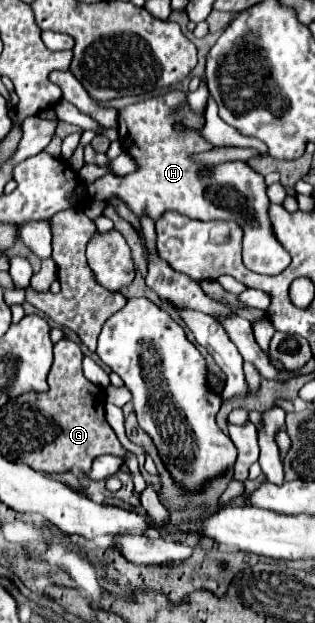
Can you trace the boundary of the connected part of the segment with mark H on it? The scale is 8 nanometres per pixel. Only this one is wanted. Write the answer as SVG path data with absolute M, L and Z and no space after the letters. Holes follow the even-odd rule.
M171 90L167 94L161 96L153 96L147 100L141 100L137 104L129 104L125 108L119 110L119 142L123 144L125 152L137 162L137 170L133 174L127 176L115 176L115 174L107 174L99 180L95 180L89 186L89 196L105 202L107 196L119 192L119 196L123 196L123 200L127 200L127 204L131 204L131 208L135 208L135 212L147 214L153 220L157 220L159 216L163 216L163 212L167 210L175 210L179 214L185 214L189 218L195 220L233 220L237 224L243 226L243 264L251 270L251 272L265 272L265 274L279 274L283 272L289 264L291 264L291 256L289 252L275 240L273 232L271 232L271 222L267 216L267 204L269 198L265 194L265 180L261 174L257 174L255 170L251 170L247 166L247 162L241 160L229 160L229 162L221 162L219 166L209 166L209 164L199 164L193 162L191 156L201 154L201 152L209 152L215 146L209 144L203 136L201 130L205 126L205 112L197 114L189 108L187 104L187 94L181 90ZM175 124L181 124L185 130L177 130Z

